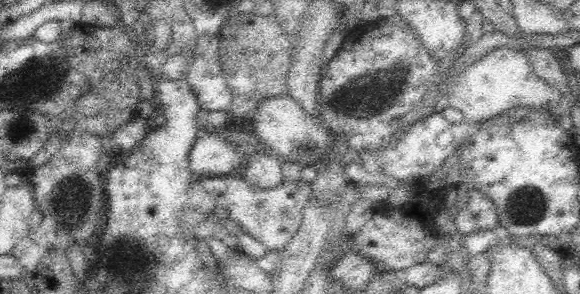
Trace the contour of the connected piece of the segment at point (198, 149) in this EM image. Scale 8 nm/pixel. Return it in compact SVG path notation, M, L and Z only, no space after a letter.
M206 131L195 140L189 152L189 165L196 180L238 172L244 164L233 142Z

